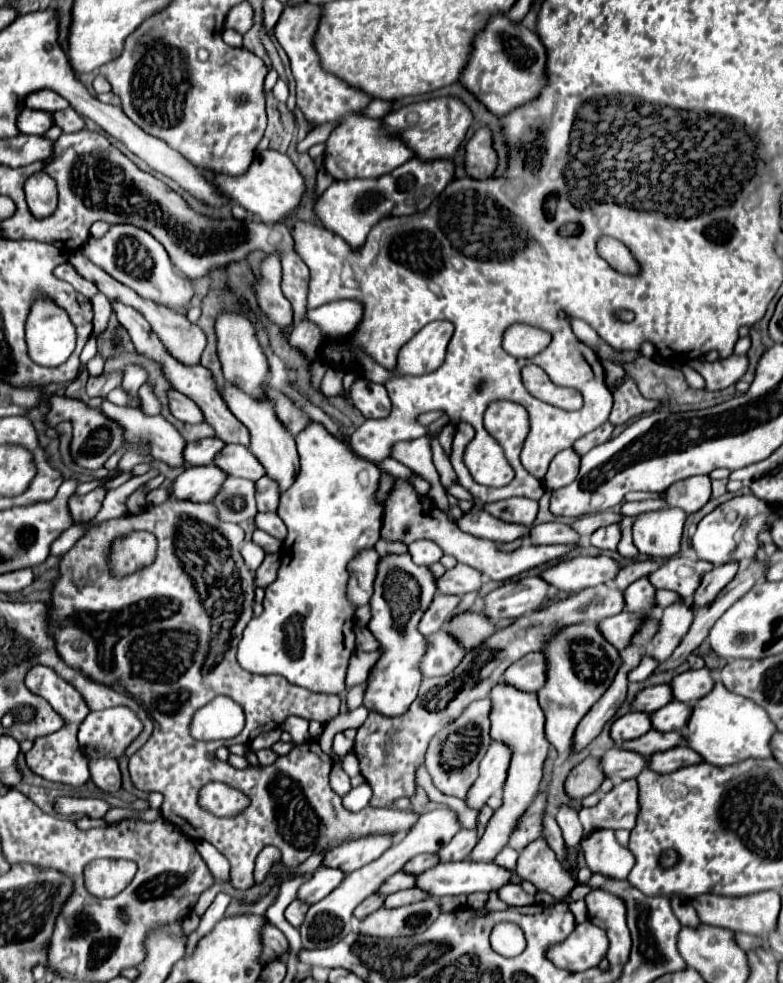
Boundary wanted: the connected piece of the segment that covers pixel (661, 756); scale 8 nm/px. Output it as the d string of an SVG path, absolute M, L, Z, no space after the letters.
M678 746L674 750L666 750L666 752L658 752L650 756L650 768L658 770L658 774L668 774L674 770L680 770L684 766L694 766L694 764L702 764L702 756L698 756L698 752L686 748L686 746Z

